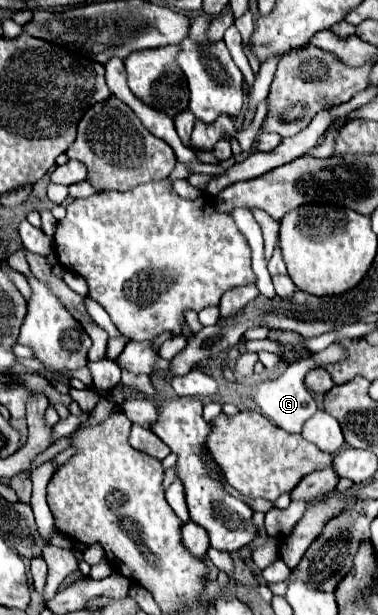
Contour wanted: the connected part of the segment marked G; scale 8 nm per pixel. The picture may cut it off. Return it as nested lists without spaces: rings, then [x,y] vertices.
[[[331,344],[329,348],[325,348],[323,352],[317,352],[317,354],[311,354],[309,358],[303,358],[303,360],[297,360],[293,362],[279,378],[275,380],[265,380],[265,382],[259,382],[255,388],[253,388],[253,396],[255,396],[255,402],[257,406],[261,408],[261,412],[273,422],[277,424],[279,428],[287,430],[287,432],[301,432],[303,424],[315,414],[317,410],[317,404],[313,400],[313,396],[307,392],[305,384],[303,384],[303,378],[309,370],[313,368],[321,368],[321,366],[327,366],[327,364],[337,364],[341,360],[347,358],[347,352],[341,344]]]

